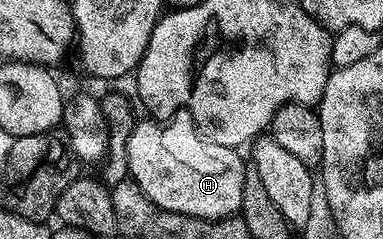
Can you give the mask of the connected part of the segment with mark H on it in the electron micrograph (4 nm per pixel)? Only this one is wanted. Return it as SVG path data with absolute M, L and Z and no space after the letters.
M184 108L166 120L136 121L127 145L127 168L129 177L161 208L194 218L230 218L239 214L241 192L245 188L245 158L234 146L217 144L204 136L191 119L190 110Z

